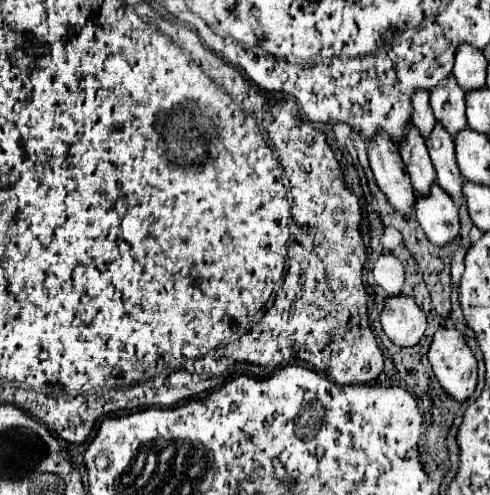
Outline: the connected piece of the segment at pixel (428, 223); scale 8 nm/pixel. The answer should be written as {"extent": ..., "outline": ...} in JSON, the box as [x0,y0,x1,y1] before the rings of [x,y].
{"extent":[415,183,459,247],"outline":[[[437,183],[431,185],[427,195],[417,193],[415,219],[433,245],[445,247],[459,235],[457,205]]]}

